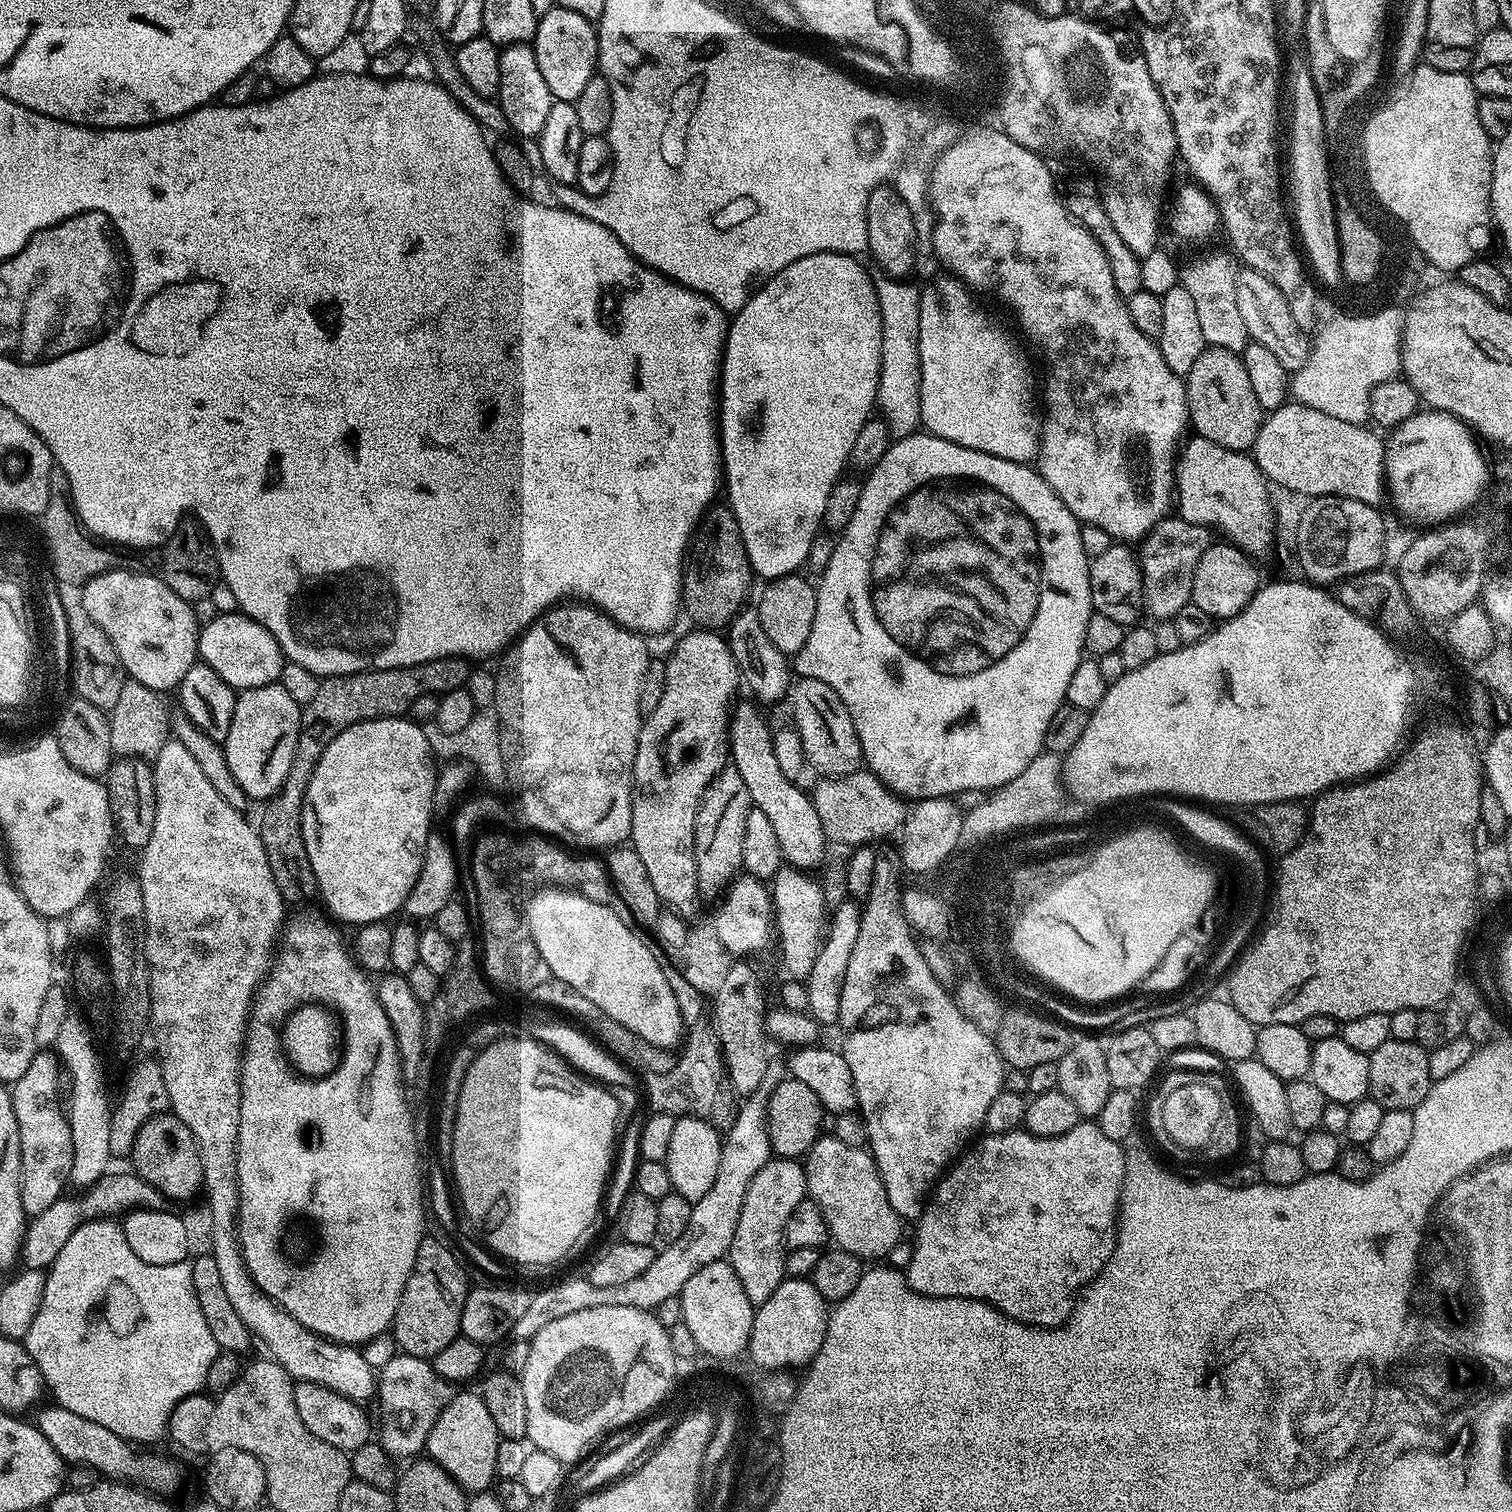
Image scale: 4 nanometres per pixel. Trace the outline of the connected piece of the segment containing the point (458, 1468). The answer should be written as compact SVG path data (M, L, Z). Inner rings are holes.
M457 1391L452 1401L438 1414L428 1435L426 1452L456 1479L465 1493L475 1494L489 1491L497 1479L495 1462L501 1439L498 1426L494 1426L494 1422L490 1419L486 1402L482 1402L479 1391Z

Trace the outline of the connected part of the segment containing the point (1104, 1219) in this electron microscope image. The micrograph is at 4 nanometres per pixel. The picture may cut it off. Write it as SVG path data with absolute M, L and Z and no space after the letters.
M1094 1122L1075 1124L1073 1128L1066 1130L1066 1134L1054 1138L1034 1136L1027 1130L988 1134L984 1138L985 1140L973 1152L965 1151L947 1169L943 1179L935 1185L930 1203L915 1225L917 1228L913 1258L906 1269L908 1286L923 1296L961 1296L971 1300L984 1300L988 1304L993 1304L999 1312L1004 1312L1015 1320L1021 1320L1023 1324L1033 1324L1036 1328L1058 1328L1068 1320L1072 1308L1076 1305L1080 1289L1085 1284L1091 1284L1092 1279L1106 1266L1106 1262L1112 1257L1112 1251L1116 1249L1120 1191L1124 1185L1125 1149L1121 1141L1106 1138L1106 1134L1102 1134L1102 1130Z

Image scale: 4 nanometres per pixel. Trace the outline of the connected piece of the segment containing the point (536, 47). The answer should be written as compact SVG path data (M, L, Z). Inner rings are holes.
M551 8L545 16L536 21L536 38L531 45L538 58L538 70L542 70L542 79L550 86L553 100L575 101L578 94L598 72L600 42L593 21L573 14L570 10Z

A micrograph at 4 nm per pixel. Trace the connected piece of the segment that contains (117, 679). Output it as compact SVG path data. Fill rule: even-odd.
M60 584L59 591L71 644L71 687L74 692L76 688L75 695L90 702L90 706L111 710L122 694L126 679L124 667L118 658L118 650L114 650L114 642L106 638L106 630L102 630L102 626L98 626L98 622L94 622L94 618L86 614L83 591L74 584Z

